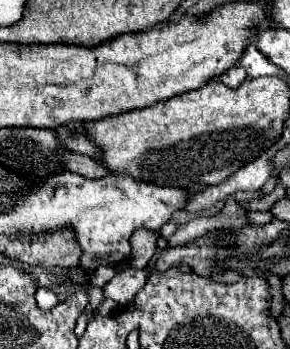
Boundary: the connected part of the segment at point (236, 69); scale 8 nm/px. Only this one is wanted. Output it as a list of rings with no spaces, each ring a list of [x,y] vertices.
[[[232,66],[230,70],[226,70],[226,72],[220,76],[220,80],[222,80],[226,86],[230,86],[230,88],[238,88],[238,86],[244,82],[244,78],[246,78],[246,70],[244,70],[242,66]]]

